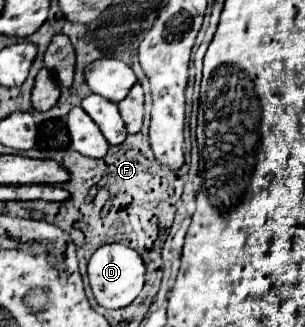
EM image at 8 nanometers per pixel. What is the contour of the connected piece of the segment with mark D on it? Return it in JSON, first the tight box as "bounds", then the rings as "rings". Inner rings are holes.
{"bounds":[88,243,146,309],"rings":[[[108,243],[98,247],[88,261],[88,281],[90,281],[92,293],[96,301],[106,309],[120,309],[130,305],[142,291],[144,273],[146,273],[146,267],[142,263],[142,257],[134,249],[122,243]]]}

